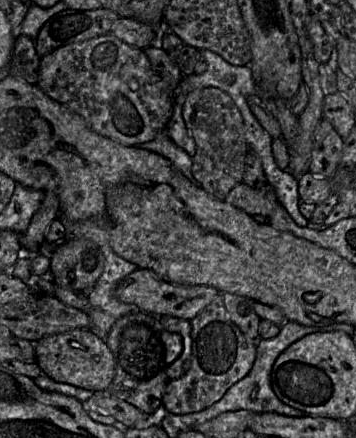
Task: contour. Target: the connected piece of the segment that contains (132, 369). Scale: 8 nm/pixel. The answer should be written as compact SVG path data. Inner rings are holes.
M134 311L122 316L113 324L106 344L114 355L116 368L109 393L157 418L168 383L166 369L182 353L182 337L164 330L158 317L143 311Z

